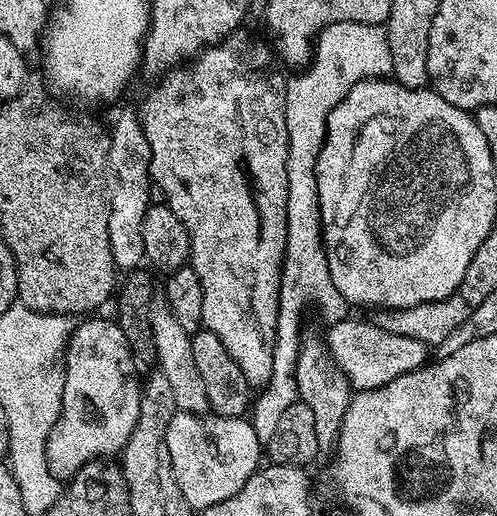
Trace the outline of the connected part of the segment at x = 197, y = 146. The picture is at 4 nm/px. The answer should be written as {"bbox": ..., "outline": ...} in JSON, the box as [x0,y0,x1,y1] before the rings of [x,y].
{"bbox":[140,29,288,389],"outline":[[[246,29],[233,31],[227,39],[222,39],[218,43],[213,43],[210,47],[205,47],[203,51],[199,51],[193,59],[183,62],[174,68],[173,71],[167,71],[157,80],[158,83],[146,95],[146,100],[142,103],[142,111],[140,110],[140,118],[142,120],[142,132],[148,141],[148,149],[150,150],[150,177],[155,188],[162,190],[161,198],[166,206],[172,209],[172,213],[176,213],[176,217],[180,217],[180,221],[184,225],[184,229],[188,231],[190,238],[190,262],[189,266],[196,273],[198,282],[197,290],[202,293],[202,327],[207,331],[216,333],[216,337],[220,337],[224,349],[228,349],[228,353],[232,356],[232,361],[236,361],[236,365],[240,365],[240,373],[244,373],[244,377],[250,382],[251,388],[261,389],[266,386],[266,382],[272,375],[272,353],[274,352],[274,326],[276,325],[276,317],[278,316],[278,290],[280,289],[280,281],[282,280],[282,260],[286,257],[286,166],[288,165],[288,129],[286,128],[286,85],[287,76],[282,76],[278,72],[279,64],[272,58],[272,51],[269,46],[266,47],[258,39],[253,39],[246,32]]]}

